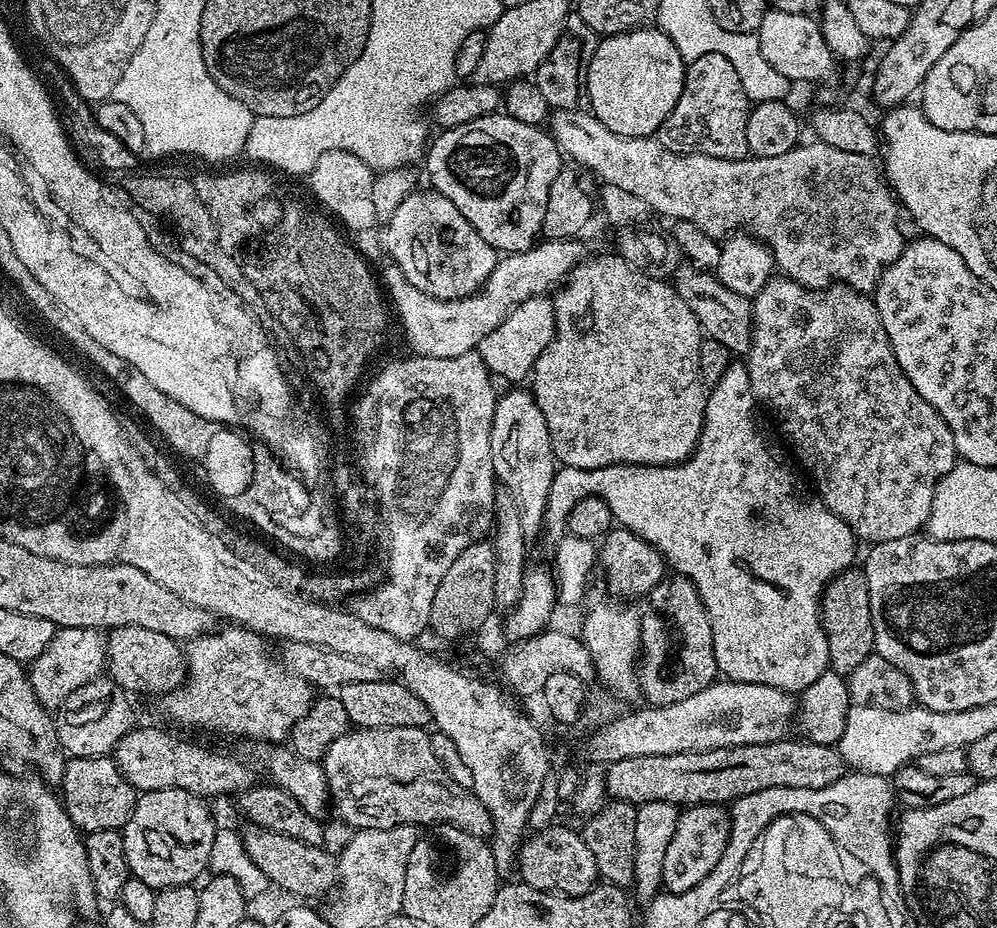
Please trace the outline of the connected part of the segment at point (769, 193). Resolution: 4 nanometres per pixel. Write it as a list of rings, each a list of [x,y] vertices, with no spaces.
[[[557,108],[549,115],[546,121],[546,128],[552,139],[555,140],[556,145],[560,148],[561,153],[567,159],[569,156],[573,160],[573,162],[571,161],[573,165],[581,164],[582,167],[589,168],[590,171],[588,172],[597,181],[619,186],[620,189],[626,190],[630,194],[635,194],[637,198],[642,198],[653,213],[661,212],[662,215],[668,216],[667,218],[671,218],[672,220],[694,222],[694,226],[698,226],[698,230],[702,230],[707,236],[717,238],[727,237],[737,230],[748,229],[751,235],[755,236],[760,243],[768,245],[768,249],[772,252],[775,267],[783,275],[787,276],[789,280],[797,280],[797,282],[806,288],[823,290],[833,282],[839,282],[849,288],[853,288],[856,292],[871,293],[876,287],[876,281],[879,280],[881,272],[883,272],[886,266],[896,261],[898,254],[902,254],[906,243],[906,236],[900,233],[901,213],[898,211],[898,201],[892,189],[889,188],[887,179],[882,175],[877,161],[870,156],[850,154],[846,150],[838,150],[838,146],[826,146],[819,142],[811,142],[812,144],[801,142],[786,154],[778,154],[778,158],[758,158],[757,156],[752,156],[743,160],[723,160],[722,158],[714,158],[713,156],[703,156],[697,152],[687,154],[671,152],[670,150],[666,150],[666,146],[662,146],[659,140],[655,138],[649,138],[647,136],[623,136],[622,134],[614,134],[614,130],[606,130],[606,126],[602,126],[602,122],[597,116],[592,115],[591,111],[588,110],[575,112],[574,110]]]

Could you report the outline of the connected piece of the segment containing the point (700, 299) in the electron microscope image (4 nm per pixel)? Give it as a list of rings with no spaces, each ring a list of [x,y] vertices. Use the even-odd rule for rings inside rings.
[[[695,266],[677,267],[674,273],[674,287],[678,295],[694,310],[703,335],[709,340],[722,342],[729,353],[746,354],[752,345],[752,301],[742,294],[734,294],[711,271]]]

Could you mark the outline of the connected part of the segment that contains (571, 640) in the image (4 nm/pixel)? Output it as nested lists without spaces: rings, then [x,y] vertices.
[[[552,631],[539,632],[537,636],[511,645],[513,648],[500,660],[500,676],[504,679],[505,689],[508,687],[516,696],[539,697],[550,674],[574,674],[582,682],[593,679],[592,659],[583,639],[579,635],[571,636],[568,632]]]

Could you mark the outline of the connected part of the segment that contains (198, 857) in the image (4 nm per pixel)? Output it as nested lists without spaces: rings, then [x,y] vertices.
[[[177,788],[139,793],[134,810],[122,829],[129,873],[157,890],[183,884],[195,885],[196,879],[209,871],[210,849],[214,847],[214,834],[218,827],[217,821],[212,821],[211,810],[204,804],[207,803],[201,797]]]

